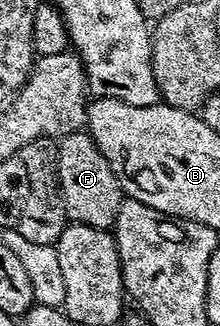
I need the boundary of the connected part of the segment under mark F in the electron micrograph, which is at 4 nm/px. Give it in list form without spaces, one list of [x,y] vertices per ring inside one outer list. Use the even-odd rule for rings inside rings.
[[[67,134],[59,139],[56,147],[56,180],[64,205],[64,217],[69,223],[99,230],[115,227],[118,208],[126,195],[120,188],[118,176],[114,176],[106,156],[102,156],[91,134]]]

